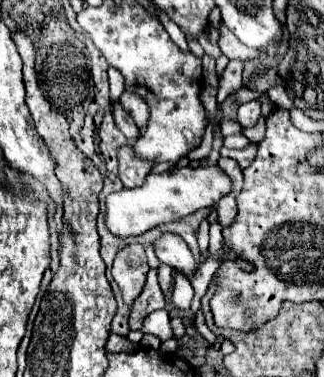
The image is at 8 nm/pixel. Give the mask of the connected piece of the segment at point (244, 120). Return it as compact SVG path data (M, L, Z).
M248 101L238 107L238 123L242 127L254 127L260 119L260 101Z

